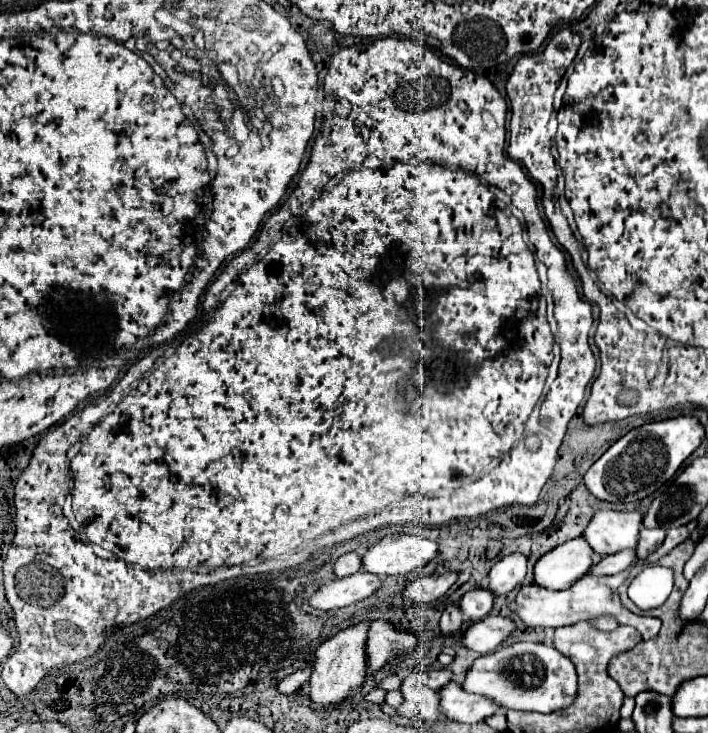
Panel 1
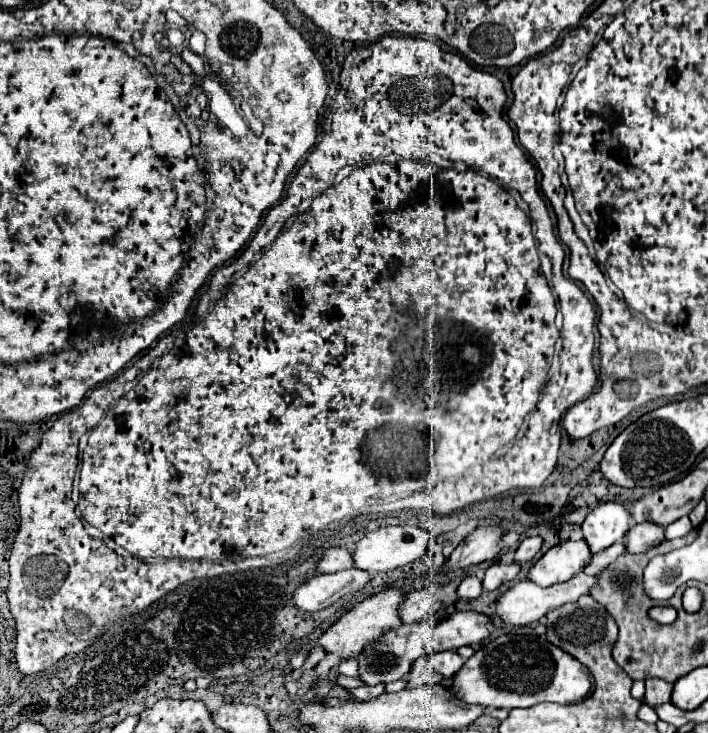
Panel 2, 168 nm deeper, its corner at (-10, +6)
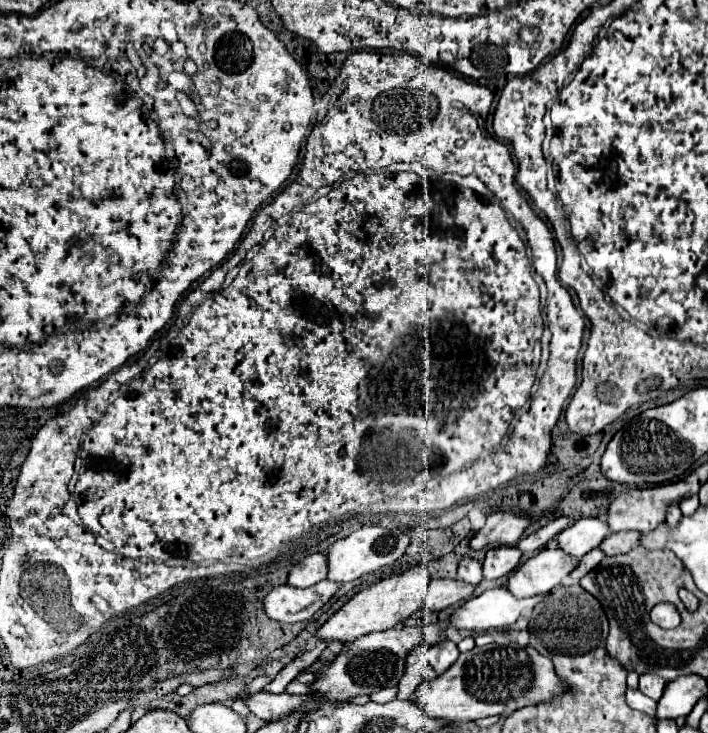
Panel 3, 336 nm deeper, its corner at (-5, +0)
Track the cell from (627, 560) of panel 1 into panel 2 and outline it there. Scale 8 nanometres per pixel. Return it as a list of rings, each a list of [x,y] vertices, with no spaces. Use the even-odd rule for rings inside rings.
[[[613,544],[603,552],[597,552],[593,556],[593,560],[585,566],[585,572],[591,576],[597,576],[599,572],[603,572],[607,566],[611,566],[611,562],[615,562],[619,556],[627,554],[627,546],[625,544]]]

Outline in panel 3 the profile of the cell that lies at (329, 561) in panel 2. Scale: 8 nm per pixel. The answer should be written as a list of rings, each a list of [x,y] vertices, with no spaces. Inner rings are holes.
[[[310,554],[302,562],[298,562],[290,574],[286,584],[296,588],[308,588],[326,578],[326,556],[324,554]]]

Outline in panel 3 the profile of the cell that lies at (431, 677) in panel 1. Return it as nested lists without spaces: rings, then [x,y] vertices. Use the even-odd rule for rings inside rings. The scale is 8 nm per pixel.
[[[444,640],[442,644],[430,644],[428,648],[428,660],[432,664],[432,668],[436,670],[436,674],[446,672],[458,658],[460,650],[452,640]]]

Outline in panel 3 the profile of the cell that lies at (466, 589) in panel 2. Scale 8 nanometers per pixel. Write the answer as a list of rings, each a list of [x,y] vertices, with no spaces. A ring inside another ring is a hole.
[[[462,558],[458,564],[458,578],[466,580],[468,584],[480,584],[482,582],[482,562],[474,558]]]

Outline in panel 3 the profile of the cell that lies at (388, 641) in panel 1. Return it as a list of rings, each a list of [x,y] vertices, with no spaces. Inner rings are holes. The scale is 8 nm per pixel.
[[[432,580],[430,582],[430,588],[428,588],[428,594],[426,594],[426,600],[424,600],[424,606],[430,610],[430,612],[440,612],[460,600],[466,600],[472,596],[472,592],[476,590],[474,584],[466,584],[462,580]]]

